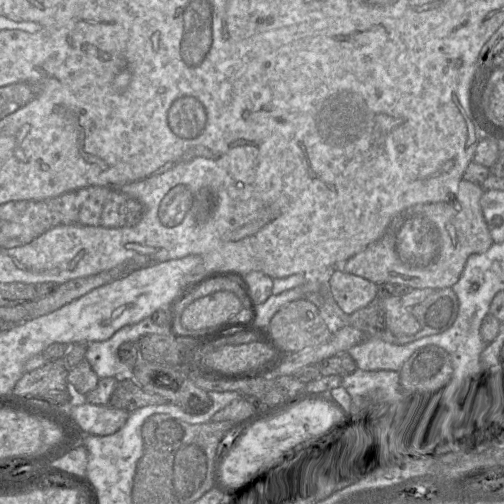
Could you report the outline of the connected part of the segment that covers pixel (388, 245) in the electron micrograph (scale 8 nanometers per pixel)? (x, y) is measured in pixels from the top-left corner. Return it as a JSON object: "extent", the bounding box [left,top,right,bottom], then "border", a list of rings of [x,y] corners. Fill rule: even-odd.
{"extent":[336,179,493,289],"border":[[[462,179],[454,197],[444,202],[415,205],[404,211],[378,241],[336,266],[375,284],[395,284],[411,289],[451,288],[459,280],[469,256],[486,252],[493,244],[480,206],[485,190]]]}

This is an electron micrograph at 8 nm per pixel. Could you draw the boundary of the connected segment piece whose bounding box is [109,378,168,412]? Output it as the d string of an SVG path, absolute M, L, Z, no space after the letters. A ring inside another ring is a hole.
M126 378L118 382L109 406L133 412L145 406L162 405L167 402L164 397L145 391L133 378Z

